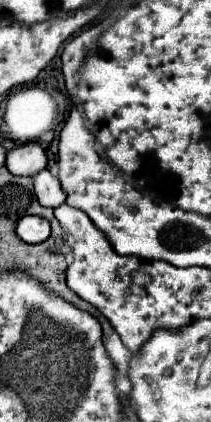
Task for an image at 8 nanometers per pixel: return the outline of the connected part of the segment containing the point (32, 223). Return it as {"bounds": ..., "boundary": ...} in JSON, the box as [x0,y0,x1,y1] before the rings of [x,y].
{"bounds":[17,216,51,244],"boundary":[[[25,216],[17,222],[17,236],[27,244],[45,242],[51,234],[51,226],[41,216]]]}

